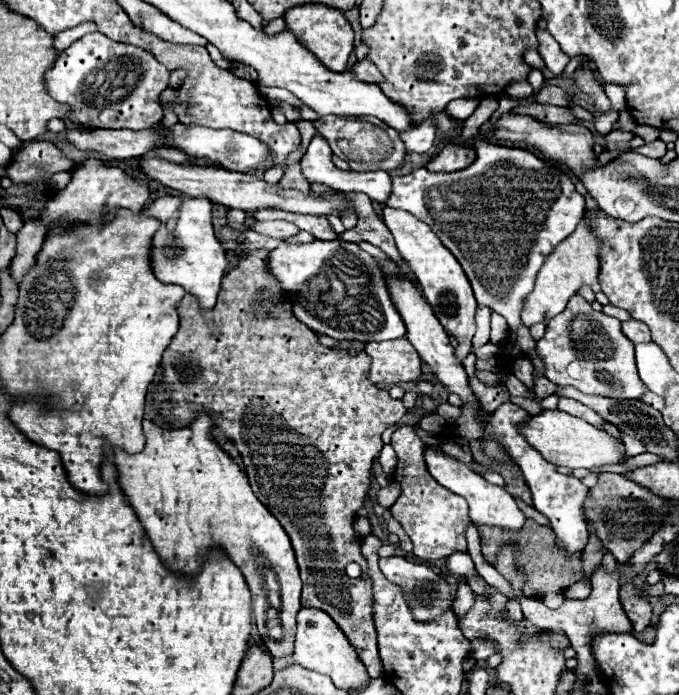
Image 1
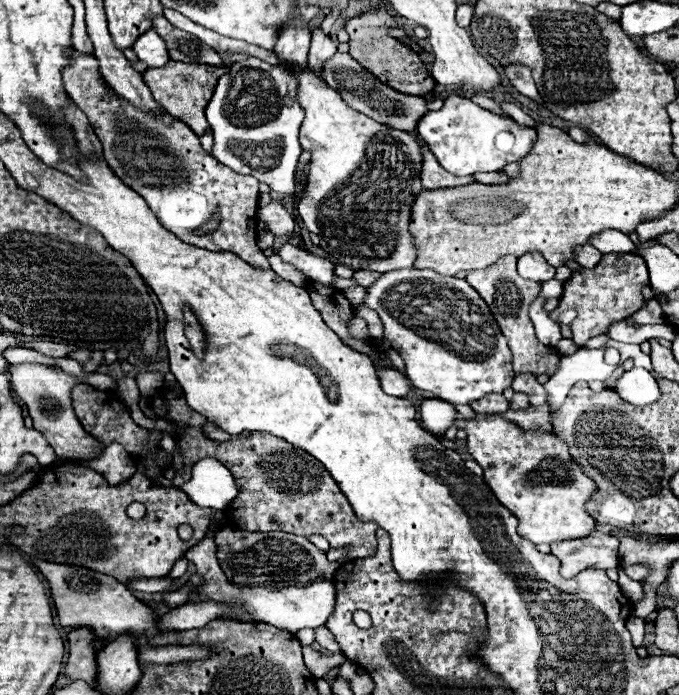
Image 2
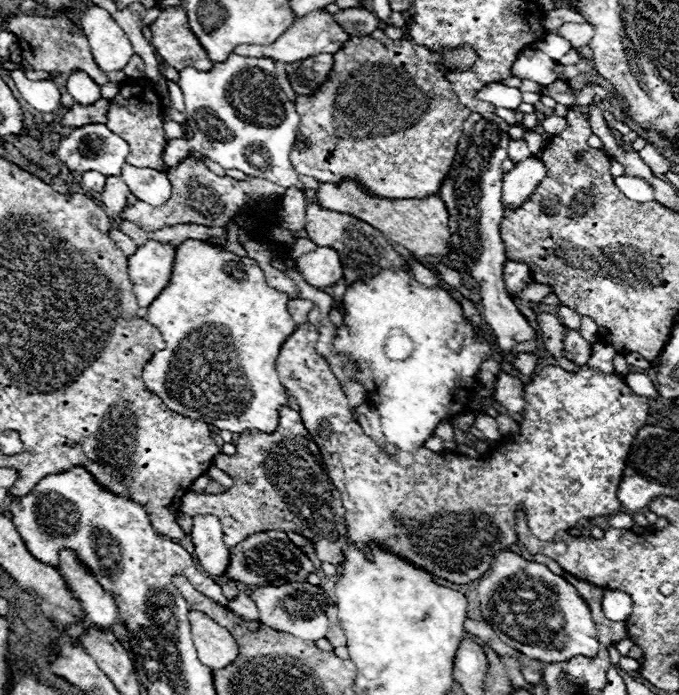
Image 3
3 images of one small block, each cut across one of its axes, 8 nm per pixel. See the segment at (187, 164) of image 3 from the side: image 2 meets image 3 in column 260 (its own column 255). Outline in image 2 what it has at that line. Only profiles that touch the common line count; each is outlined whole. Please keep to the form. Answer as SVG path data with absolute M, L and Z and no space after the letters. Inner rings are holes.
M74 50L70 54L70 66L62 70L62 78L68 96L88 116L90 126L100 138L104 158L110 162L114 174L148 202L150 210L166 230L198 248L226 250L254 268L271 268L256 244L258 180L236 174L216 158L208 156L202 150L198 136L194 136L194 132L174 116L166 114L162 120L152 120L152 116L114 94L98 72L98 60L94 56ZM216 210L220 210L218 230L206 236L192 234L208 222Z

